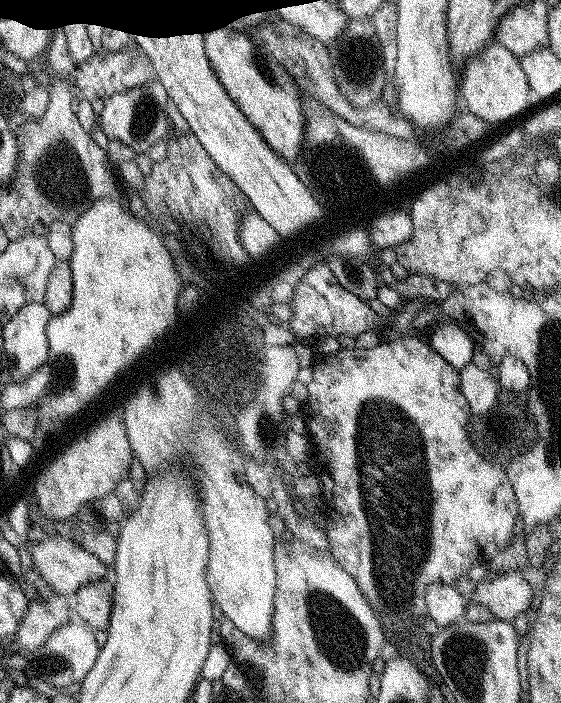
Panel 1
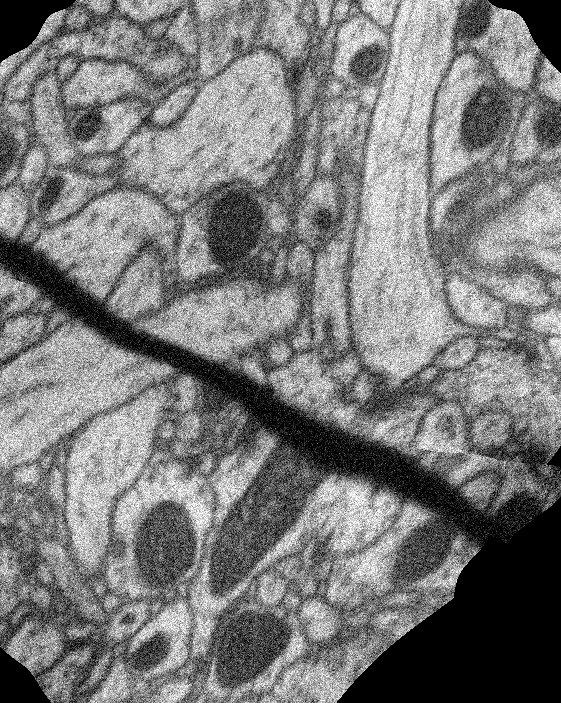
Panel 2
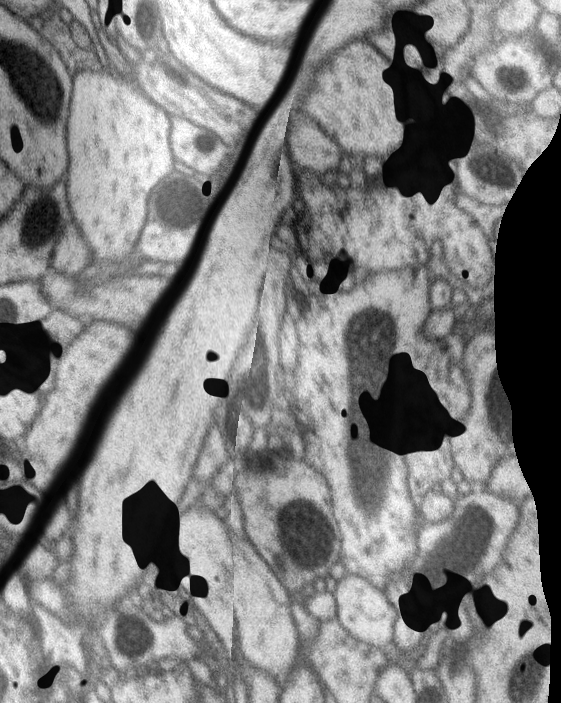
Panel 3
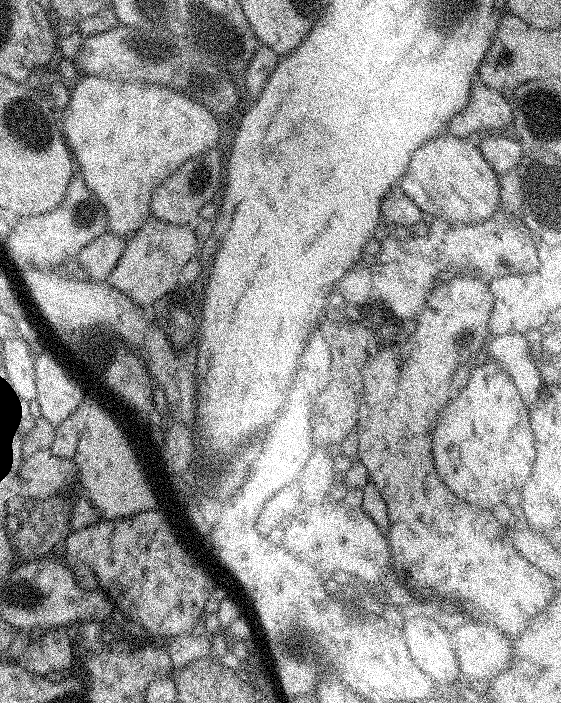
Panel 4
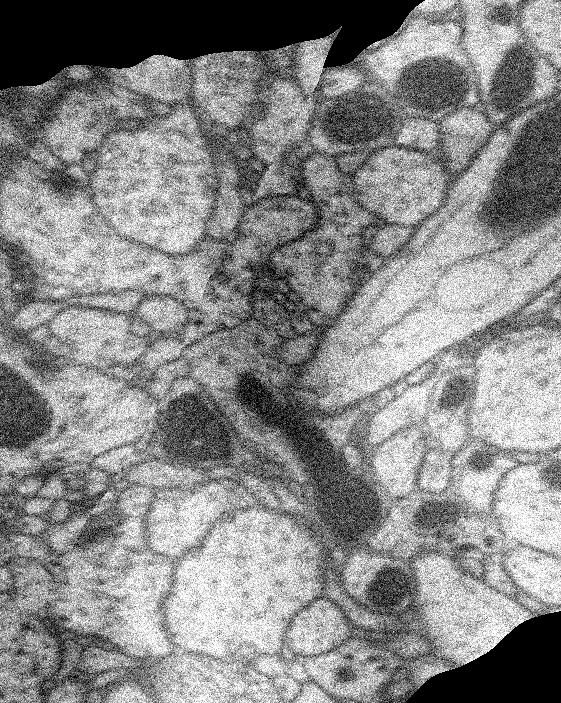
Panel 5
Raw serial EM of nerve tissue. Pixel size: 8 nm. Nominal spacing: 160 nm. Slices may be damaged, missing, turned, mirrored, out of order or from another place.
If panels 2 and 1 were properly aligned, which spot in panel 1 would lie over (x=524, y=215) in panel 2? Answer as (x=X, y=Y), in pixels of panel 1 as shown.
(x=403, y=116)

